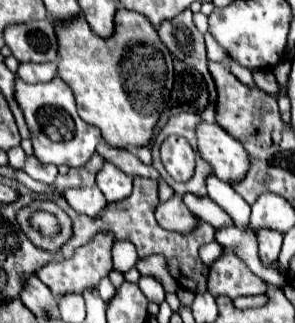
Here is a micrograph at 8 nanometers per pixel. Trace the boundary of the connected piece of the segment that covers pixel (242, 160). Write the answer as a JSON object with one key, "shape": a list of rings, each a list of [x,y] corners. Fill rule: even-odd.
{"shape":[[[198,123],[196,141],[200,157],[210,163],[214,175],[222,181],[240,181],[248,171],[248,155],[242,145],[220,125]]]}

